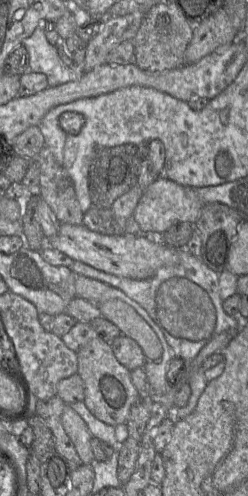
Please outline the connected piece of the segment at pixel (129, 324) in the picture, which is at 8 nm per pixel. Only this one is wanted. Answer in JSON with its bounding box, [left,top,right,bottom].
[96,299,163,360]

